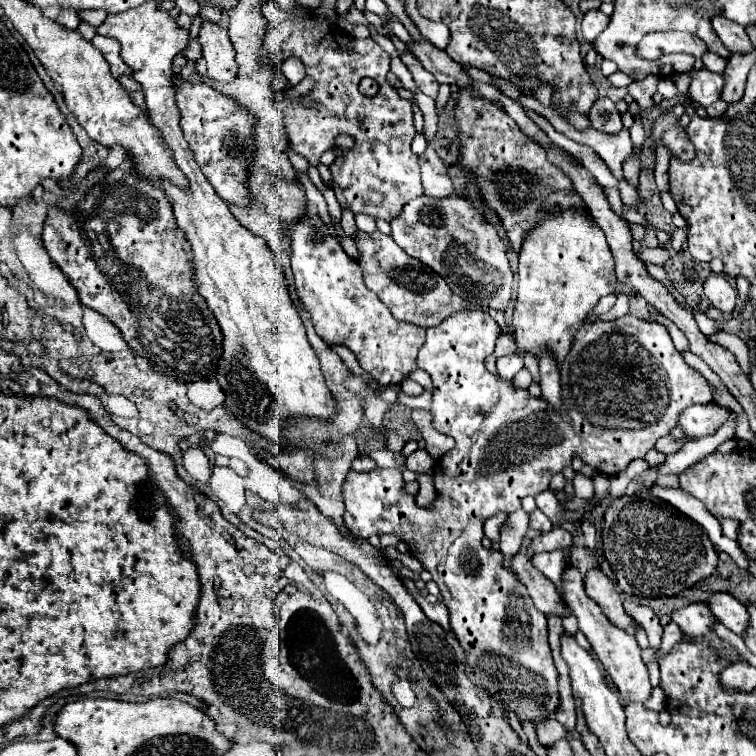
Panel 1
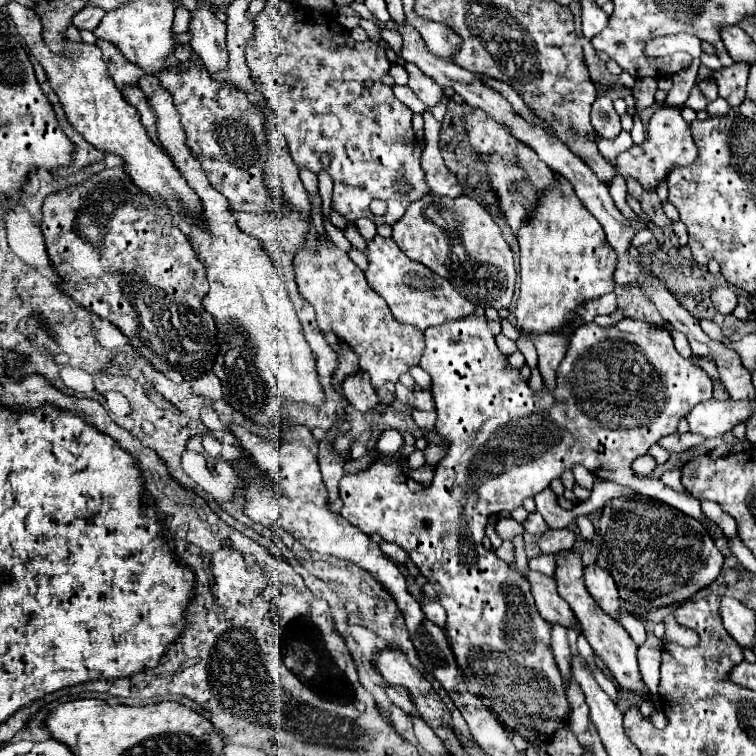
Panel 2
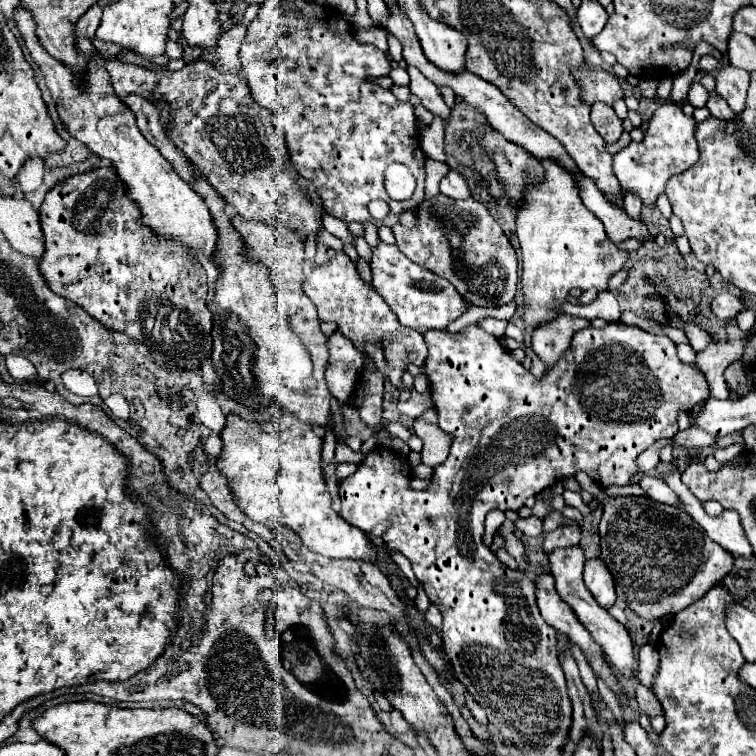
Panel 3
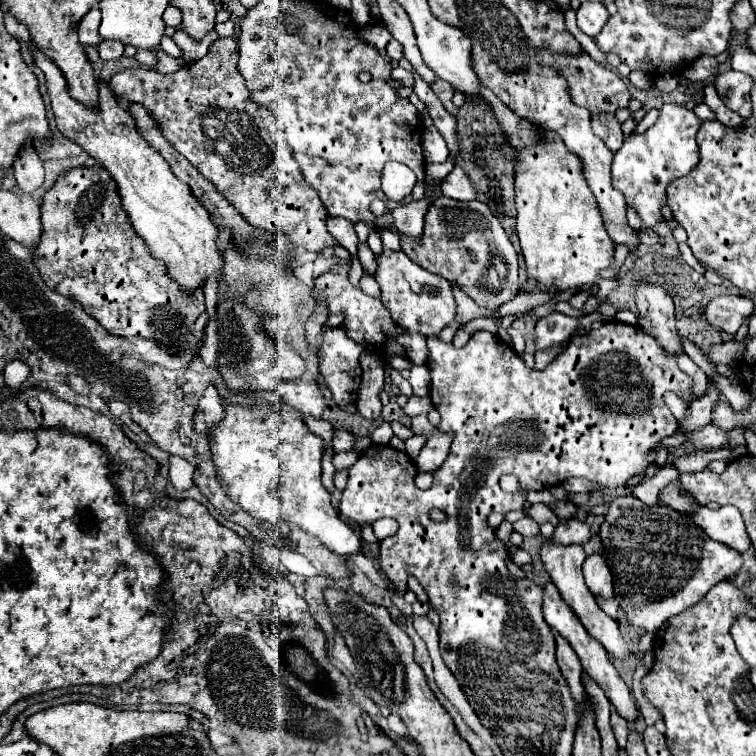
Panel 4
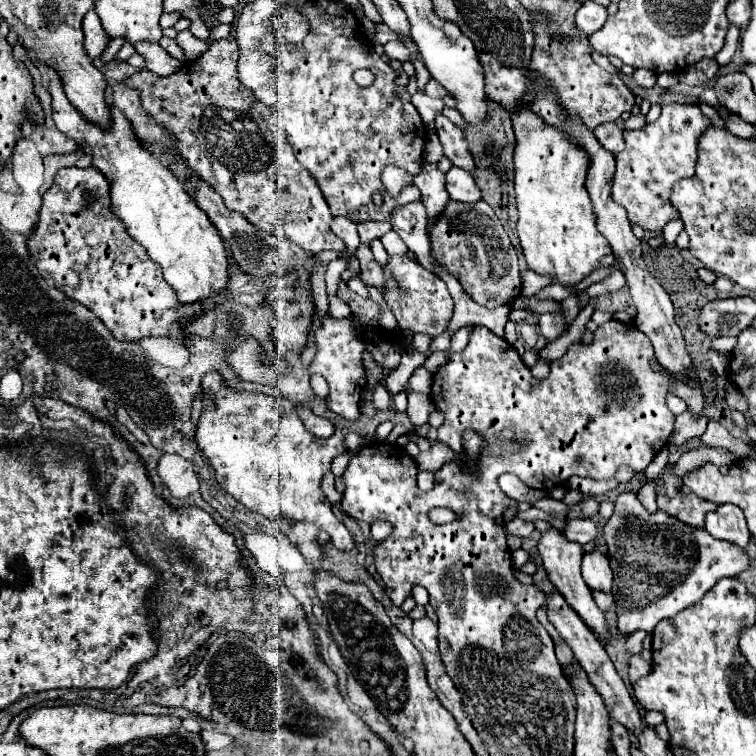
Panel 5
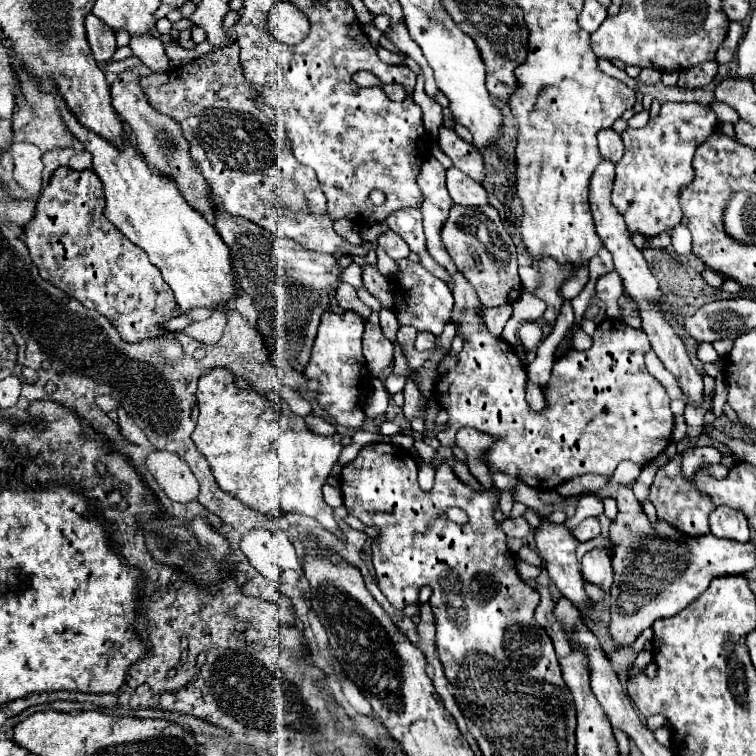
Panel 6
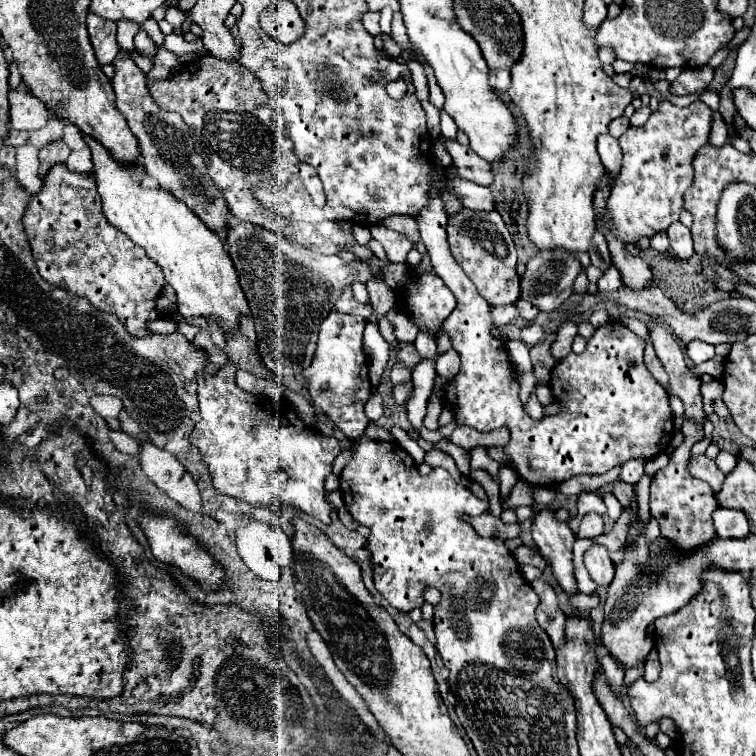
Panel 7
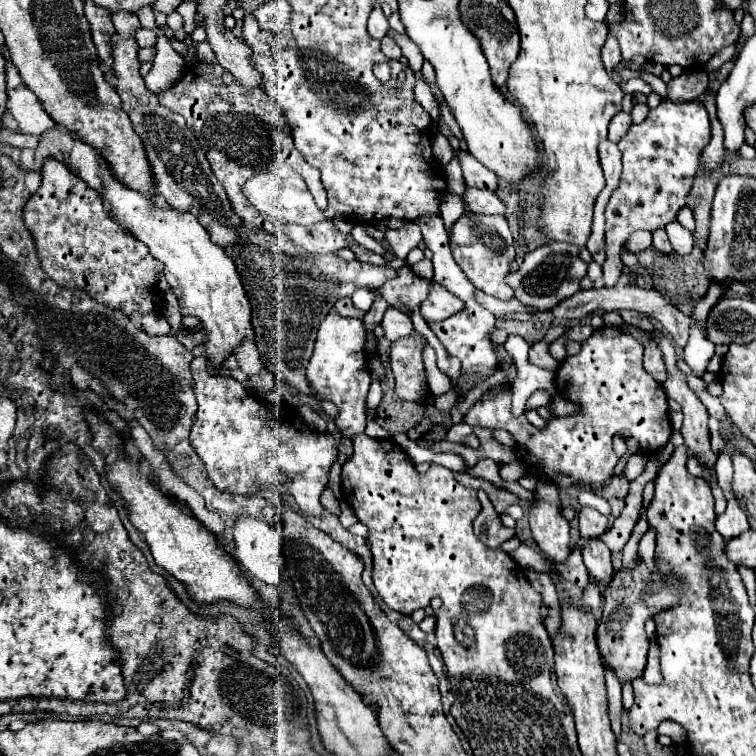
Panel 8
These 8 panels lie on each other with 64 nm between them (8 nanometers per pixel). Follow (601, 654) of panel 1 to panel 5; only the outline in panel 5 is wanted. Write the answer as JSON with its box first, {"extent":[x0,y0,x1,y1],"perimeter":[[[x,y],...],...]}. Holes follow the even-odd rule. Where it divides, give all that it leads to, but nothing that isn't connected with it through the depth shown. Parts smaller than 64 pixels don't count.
{"extent":[538,528,612,642],"perimeter":[[[550,528],[546,534],[542,534],[540,542],[538,542],[538,552],[540,552],[540,558],[542,558],[542,564],[548,572],[548,578],[550,582],[558,588],[558,592],[564,596],[564,600],[578,612],[578,616],[582,618],[582,622],[604,642],[612,642],[612,634],[610,634],[610,628],[608,628],[608,622],[606,622],[606,616],[604,612],[596,606],[594,598],[592,598],[592,590],[586,586],[586,582],[582,580],[582,574],[580,574],[580,564],[582,564],[582,546],[576,544],[576,542],[568,542],[564,540],[564,536],[560,536],[560,530],[556,528]]]}

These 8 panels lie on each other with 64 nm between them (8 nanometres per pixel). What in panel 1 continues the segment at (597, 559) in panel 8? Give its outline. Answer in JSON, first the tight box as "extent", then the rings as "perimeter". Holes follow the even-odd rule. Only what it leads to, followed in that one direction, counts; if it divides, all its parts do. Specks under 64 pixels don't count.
{"extent":[584,568,638,636],"perimeter":[[[592,568],[586,578],[584,578],[584,586],[586,586],[586,594],[596,600],[596,604],[602,608],[602,612],[606,614],[606,618],[618,626],[620,630],[624,630],[626,634],[636,636],[638,632],[638,622],[624,610],[622,606],[622,598],[614,586],[614,582],[600,570],[600,568]]]}

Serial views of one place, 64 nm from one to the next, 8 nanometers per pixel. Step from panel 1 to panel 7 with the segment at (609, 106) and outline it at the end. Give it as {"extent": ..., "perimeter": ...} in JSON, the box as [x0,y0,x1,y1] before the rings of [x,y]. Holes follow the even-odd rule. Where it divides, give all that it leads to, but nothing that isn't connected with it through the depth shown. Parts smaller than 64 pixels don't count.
{"extent":[598,134,622,178],"perimeter":[[[600,134],[598,136],[598,154],[602,158],[604,168],[612,172],[612,178],[614,178],[622,164],[622,148],[618,144],[618,138],[614,138],[612,134]]]}

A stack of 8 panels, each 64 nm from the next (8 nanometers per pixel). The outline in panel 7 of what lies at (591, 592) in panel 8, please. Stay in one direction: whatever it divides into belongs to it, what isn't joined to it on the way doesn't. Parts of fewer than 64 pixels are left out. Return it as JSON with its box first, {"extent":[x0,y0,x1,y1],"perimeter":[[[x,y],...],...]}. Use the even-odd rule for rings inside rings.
{"extent":[568,591,600,610],"perimeter":[[[597,591],[594,592],[594,594],[576,594],[574,598],[572,598],[572,596],[568,598],[568,604],[570,604],[572,608],[576,608],[578,610],[597,607],[599,602],[600,598]]]}

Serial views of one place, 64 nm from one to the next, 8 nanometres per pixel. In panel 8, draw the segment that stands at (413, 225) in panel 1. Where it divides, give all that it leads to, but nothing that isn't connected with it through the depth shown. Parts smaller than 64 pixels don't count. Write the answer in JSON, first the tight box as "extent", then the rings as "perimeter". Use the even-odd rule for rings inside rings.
{"extent":[450,212,516,300],"perimeter":[[[472,212],[460,216],[450,230],[450,246],[456,264],[462,268],[462,272],[478,290],[500,300],[514,298],[514,290],[508,286],[506,278],[512,274],[510,264],[516,258],[516,252],[512,244],[512,232],[504,216],[500,214],[486,216],[486,214],[472,214]]]}

